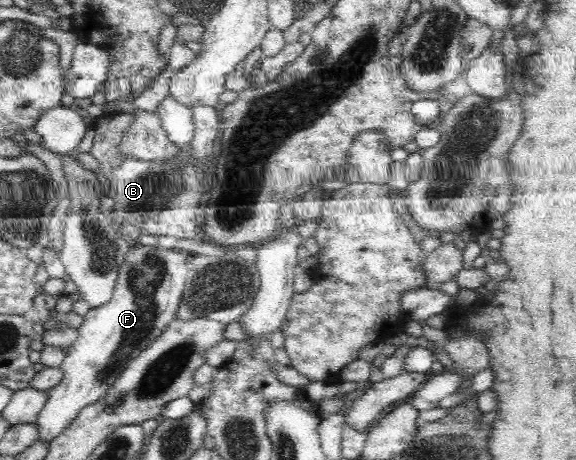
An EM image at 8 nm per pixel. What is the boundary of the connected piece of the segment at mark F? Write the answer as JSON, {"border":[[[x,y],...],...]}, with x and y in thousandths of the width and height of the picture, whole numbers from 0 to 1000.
{"border":[[[241,528],[227,530],[226,541],[207,578],[205,602],[201,609],[200,635],[191,657],[172,670],[155,672],[144,689],[146,698],[134,713],[134,739],[123,748],[123,761],[104,791],[108,824],[83,848],[83,867],[78,883],[66,896],[63,924],[68,937],[66,957],[90,961],[102,950],[130,913],[139,891],[153,885],[155,878],[168,874],[196,830],[207,822],[215,800],[250,765],[266,739],[288,715],[288,709],[304,693],[307,667],[313,661],[314,643],[321,628],[323,596],[326,589],[323,565],[326,552],[311,543],[247,533]]]}

